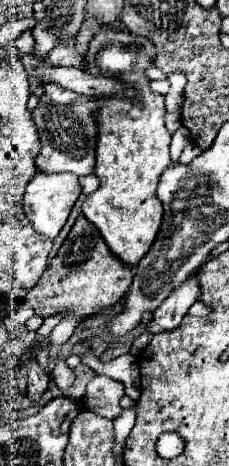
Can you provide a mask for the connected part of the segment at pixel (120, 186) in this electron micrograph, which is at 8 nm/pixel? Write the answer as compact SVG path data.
M102 25L98 33L92 37L88 53L86 53L86 69L94 67L94 55L100 45L106 43L122 43L122 45L138 45L144 53L136 61L136 71L132 77L124 77L132 89L136 89L136 97L92 97L98 107L96 123L98 123L98 143L96 143L96 167L94 175L100 179L100 187L90 193L82 205L84 217L98 227L102 237L106 239L110 251L118 255L124 263L136 265L138 259L150 249L156 239L160 221L162 221L162 203L156 197L156 187L160 175L170 165L170 133L164 127L164 97L150 89L150 79L146 77L146 69L154 67L156 47L148 37L134 35L126 29L114 29L112 25Z

